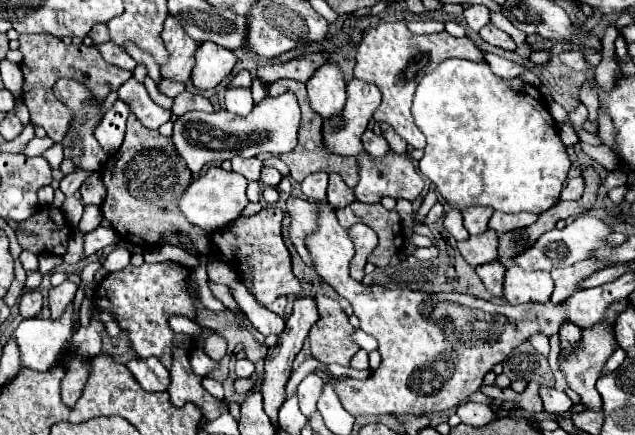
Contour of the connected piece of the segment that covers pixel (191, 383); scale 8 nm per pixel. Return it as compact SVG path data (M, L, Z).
M176 347L172 357L172 369L170 369L170 387L168 393L172 397L174 405L184 405L186 401L192 401L200 405L206 419L216 419L226 411L226 405L212 397L202 387L202 377L198 377L190 367L190 351L186 347Z

